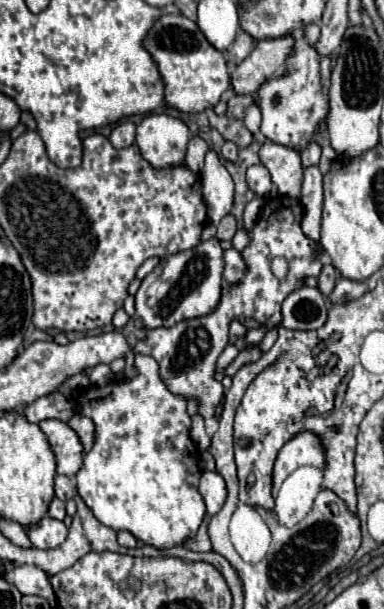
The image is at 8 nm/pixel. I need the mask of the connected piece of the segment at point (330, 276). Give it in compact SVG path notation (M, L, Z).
M329 261L323 263L323 271L321 271L321 275L317 277L317 289L327 297L327 295L331 293L331 289L333 289L335 281L337 281L337 271L335 271L335 267L333 267Z

